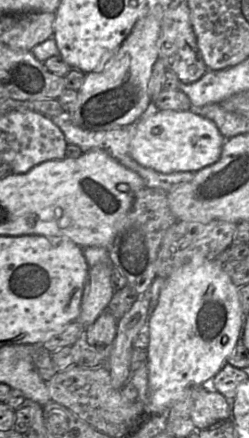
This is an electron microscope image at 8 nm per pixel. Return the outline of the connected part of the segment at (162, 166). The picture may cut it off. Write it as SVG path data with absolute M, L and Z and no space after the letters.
M149 110L135 122L129 152L137 163L160 173L197 172L219 160L225 140L212 120L191 110Z

